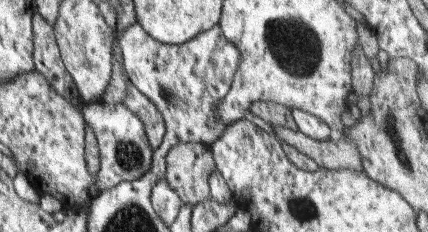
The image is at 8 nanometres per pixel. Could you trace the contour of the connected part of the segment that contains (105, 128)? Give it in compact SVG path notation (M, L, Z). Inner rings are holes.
M89 103L82 112L86 125L96 135L100 149L100 168L96 174L98 189L101 191L112 189L121 181L132 181L143 177L150 169L154 150L148 143L146 129L140 117L121 104Z

